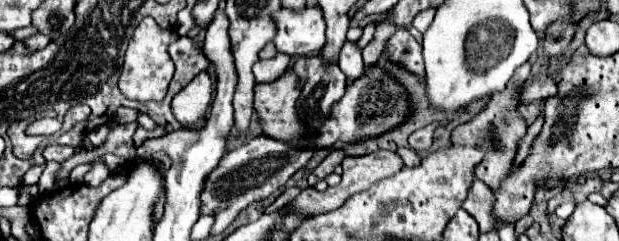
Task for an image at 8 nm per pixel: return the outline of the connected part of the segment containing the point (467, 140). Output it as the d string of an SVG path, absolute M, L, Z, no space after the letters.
M526 62L512 76L506 90L502 90L500 94L496 92L490 98L490 102L486 104L486 108L476 118L454 128L452 136L450 136L452 144L456 144L456 146L474 146L484 152L482 164L478 164L474 168L474 176L478 180L482 180L484 184L488 184L492 190L498 190L502 180L506 180L514 172L514 158L518 152L518 144L526 136L526 120L520 116L520 110L518 110L518 90L528 80L528 76L530 76L530 64Z

